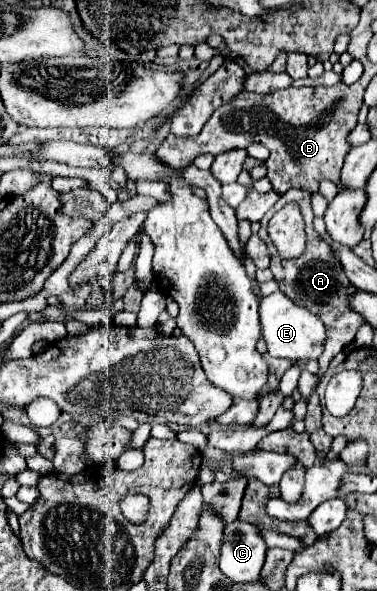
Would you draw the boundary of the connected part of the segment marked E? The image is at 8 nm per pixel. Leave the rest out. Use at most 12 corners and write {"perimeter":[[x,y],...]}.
{"perimeter":[[280,291],[262,297],[270,357],[318,359],[325,326]]}

